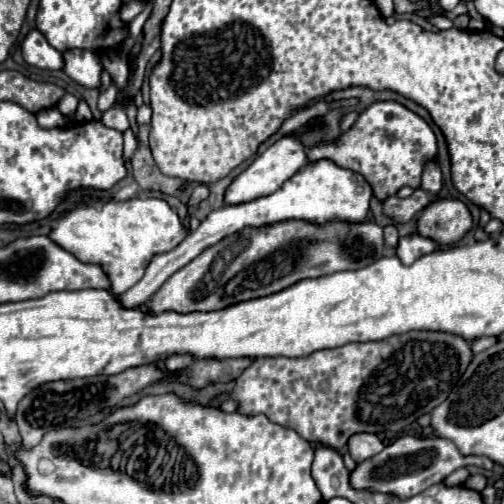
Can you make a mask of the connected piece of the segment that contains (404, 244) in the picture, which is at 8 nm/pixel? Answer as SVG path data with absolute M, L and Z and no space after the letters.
M419 234L399 238L399 244L397 244L397 256L403 264L413 264L419 256L429 254L433 250L435 250L435 242Z

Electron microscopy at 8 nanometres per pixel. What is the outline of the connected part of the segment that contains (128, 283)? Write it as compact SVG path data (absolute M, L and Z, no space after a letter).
M83 196L75 208L57 218L57 226L49 232L51 240L81 262L99 264L109 276L111 288L117 296L143 278L145 268L155 254L173 250L185 236L187 230L183 228L177 212L165 200L139 196L125 202L107 200L101 208L97 208L97 200L93 196Z

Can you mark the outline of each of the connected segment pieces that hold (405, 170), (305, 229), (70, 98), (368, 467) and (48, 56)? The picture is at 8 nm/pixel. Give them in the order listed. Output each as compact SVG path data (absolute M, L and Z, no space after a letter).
M389 100L371 104L365 112L359 114L355 126L347 134L341 134L335 144L317 146L309 150L307 156L309 160L329 158L337 166L363 174L363 178L371 184L373 194L379 200L387 200L389 196L395 196L401 186L417 188L421 184L425 162L437 156L437 140L433 130L419 114L411 112L399 102Z
M285 220L279 224L265 224L263 228L245 228L227 236L219 244L205 248L195 260L187 266L177 270L151 298L149 308L153 312L193 312L193 310L219 310L235 302L269 296L273 292L285 290L303 278L319 278L331 272L341 270L359 270L375 260L383 258L383 228L375 222L343 222L343 220L329 220L325 224L315 224L307 220Z
M65 94L65 96L59 100L57 110L59 110L61 114L73 114L73 112L77 110L77 98L75 98L73 94Z
M401 436L393 444L385 446L379 454L371 456L371 460L359 462L349 472L349 484L355 490L369 490L369 492L383 492L393 494L401 500L407 500L423 490L427 490L433 484L443 482L453 470L461 466L481 466L487 470L493 470L493 462L485 456L463 456L451 440L433 436L433 438L419 438L419 436Z
M33 28L23 44L21 44L21 50L23 50L23 58L27 64L31 66L37 66L37 68L45 68L45 70L59 70L63 68L63 56L59 50L51 48L51 44L45 40L45 36Z

